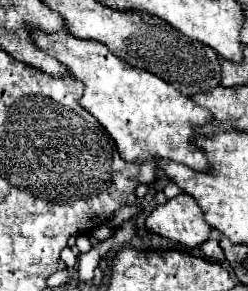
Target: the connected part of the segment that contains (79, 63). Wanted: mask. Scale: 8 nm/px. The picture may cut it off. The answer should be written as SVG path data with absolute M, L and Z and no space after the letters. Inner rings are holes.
M36 27L30 35L38 49L56 57L78 81L84 83L80 105L110 133L122 159L150 163L170 159L196 171L206 171L206 155L194 147L194 127L210 121L210 113L204 107L196 105L190 97L182 95L156 75L130 67L98 41L80 41L64 31L48 35Z

